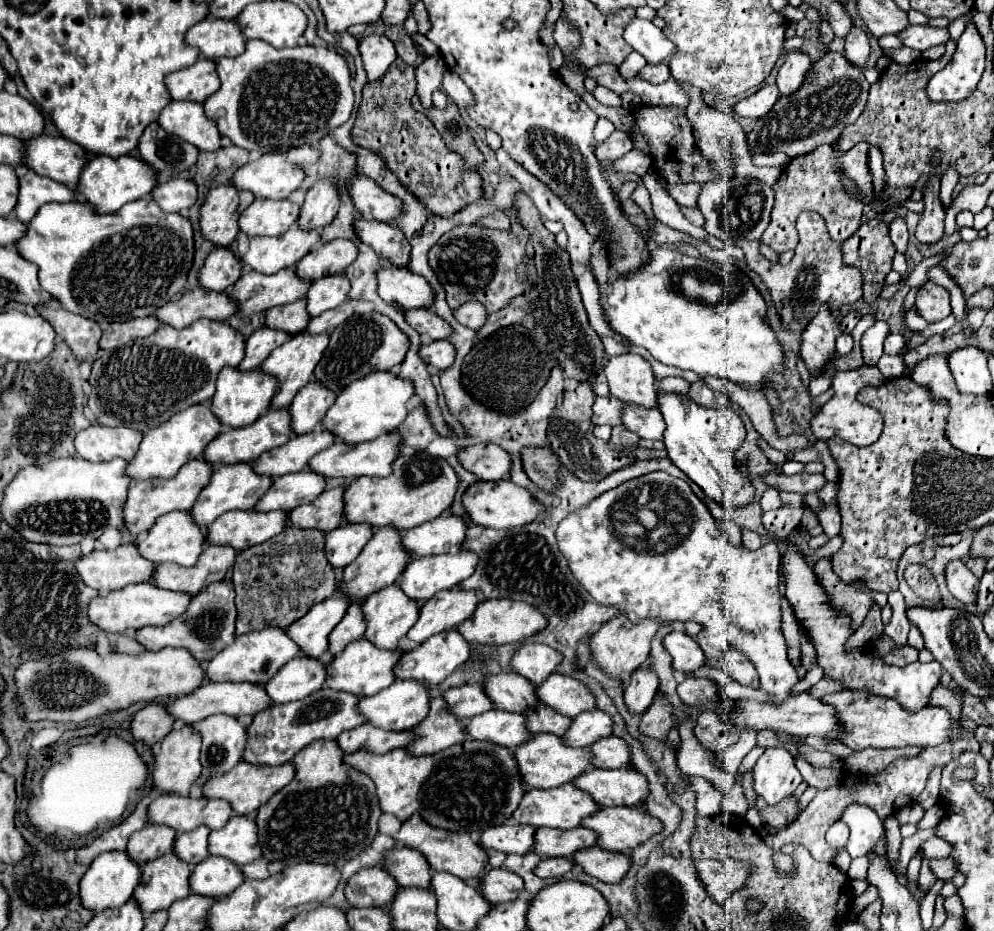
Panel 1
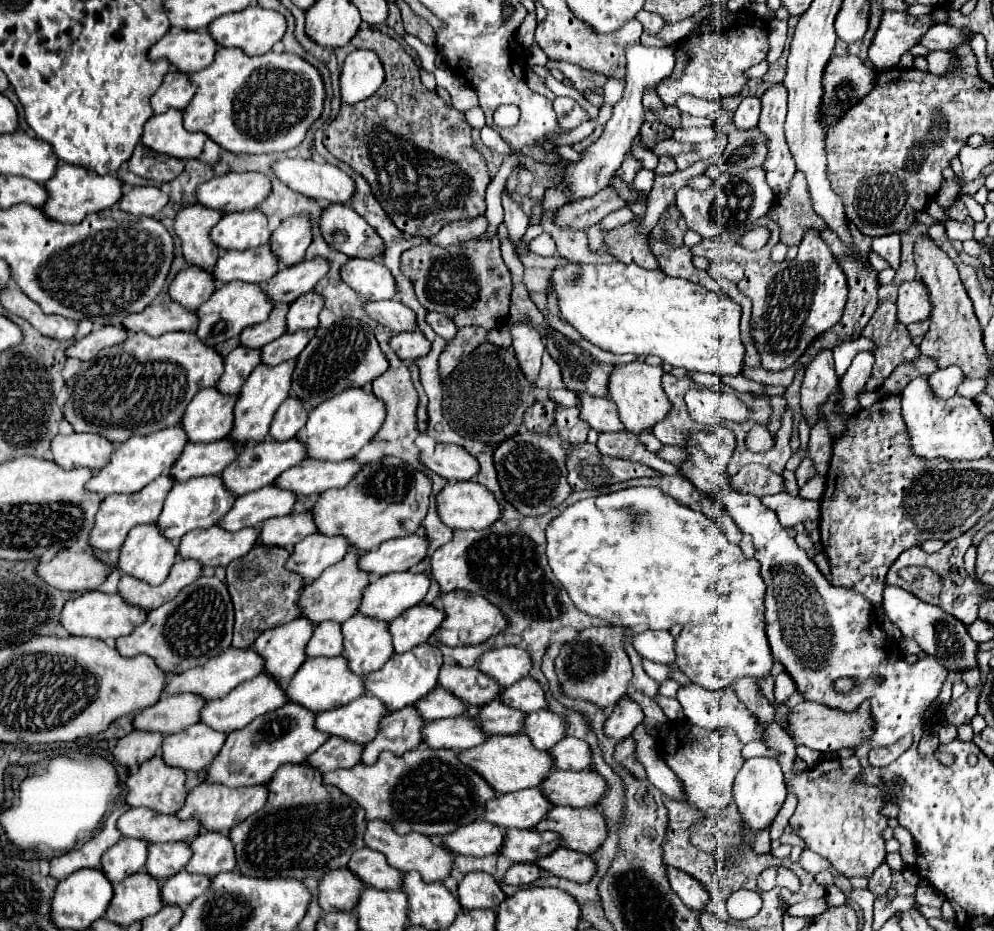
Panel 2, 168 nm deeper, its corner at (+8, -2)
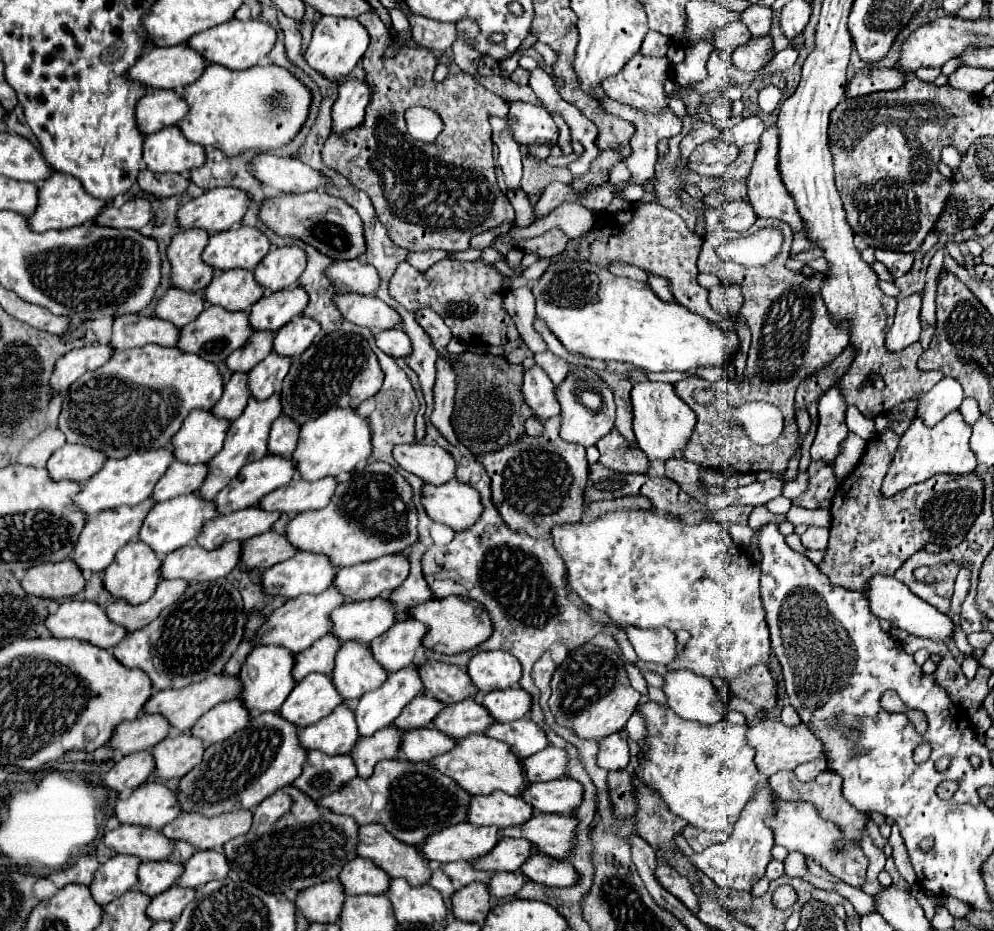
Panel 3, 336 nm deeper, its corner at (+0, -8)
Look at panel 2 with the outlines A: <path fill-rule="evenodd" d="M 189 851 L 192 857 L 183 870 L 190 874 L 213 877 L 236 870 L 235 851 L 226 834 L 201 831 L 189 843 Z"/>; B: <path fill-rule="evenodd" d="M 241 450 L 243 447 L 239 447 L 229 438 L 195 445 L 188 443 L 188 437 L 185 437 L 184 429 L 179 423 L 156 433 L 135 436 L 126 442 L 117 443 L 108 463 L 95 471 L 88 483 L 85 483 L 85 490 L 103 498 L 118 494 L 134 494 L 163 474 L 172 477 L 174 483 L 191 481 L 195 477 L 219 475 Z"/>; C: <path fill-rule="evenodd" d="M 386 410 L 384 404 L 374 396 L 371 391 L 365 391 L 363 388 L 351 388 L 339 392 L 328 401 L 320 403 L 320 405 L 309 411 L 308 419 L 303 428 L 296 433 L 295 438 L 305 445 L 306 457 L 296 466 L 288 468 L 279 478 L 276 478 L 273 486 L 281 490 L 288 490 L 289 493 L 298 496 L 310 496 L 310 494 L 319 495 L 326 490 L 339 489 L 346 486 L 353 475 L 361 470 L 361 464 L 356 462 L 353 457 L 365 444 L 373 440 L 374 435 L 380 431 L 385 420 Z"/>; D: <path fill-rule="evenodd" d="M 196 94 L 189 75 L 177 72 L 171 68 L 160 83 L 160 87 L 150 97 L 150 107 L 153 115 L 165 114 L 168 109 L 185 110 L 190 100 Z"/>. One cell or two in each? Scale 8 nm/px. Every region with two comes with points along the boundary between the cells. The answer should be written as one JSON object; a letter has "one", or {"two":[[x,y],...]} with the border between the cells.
{"A":"one","B":{"two":[[187,442],[168,470],[169,474]]},"C":{"two":[[306,457],[325,461],[352,459]]},"D":"one"}

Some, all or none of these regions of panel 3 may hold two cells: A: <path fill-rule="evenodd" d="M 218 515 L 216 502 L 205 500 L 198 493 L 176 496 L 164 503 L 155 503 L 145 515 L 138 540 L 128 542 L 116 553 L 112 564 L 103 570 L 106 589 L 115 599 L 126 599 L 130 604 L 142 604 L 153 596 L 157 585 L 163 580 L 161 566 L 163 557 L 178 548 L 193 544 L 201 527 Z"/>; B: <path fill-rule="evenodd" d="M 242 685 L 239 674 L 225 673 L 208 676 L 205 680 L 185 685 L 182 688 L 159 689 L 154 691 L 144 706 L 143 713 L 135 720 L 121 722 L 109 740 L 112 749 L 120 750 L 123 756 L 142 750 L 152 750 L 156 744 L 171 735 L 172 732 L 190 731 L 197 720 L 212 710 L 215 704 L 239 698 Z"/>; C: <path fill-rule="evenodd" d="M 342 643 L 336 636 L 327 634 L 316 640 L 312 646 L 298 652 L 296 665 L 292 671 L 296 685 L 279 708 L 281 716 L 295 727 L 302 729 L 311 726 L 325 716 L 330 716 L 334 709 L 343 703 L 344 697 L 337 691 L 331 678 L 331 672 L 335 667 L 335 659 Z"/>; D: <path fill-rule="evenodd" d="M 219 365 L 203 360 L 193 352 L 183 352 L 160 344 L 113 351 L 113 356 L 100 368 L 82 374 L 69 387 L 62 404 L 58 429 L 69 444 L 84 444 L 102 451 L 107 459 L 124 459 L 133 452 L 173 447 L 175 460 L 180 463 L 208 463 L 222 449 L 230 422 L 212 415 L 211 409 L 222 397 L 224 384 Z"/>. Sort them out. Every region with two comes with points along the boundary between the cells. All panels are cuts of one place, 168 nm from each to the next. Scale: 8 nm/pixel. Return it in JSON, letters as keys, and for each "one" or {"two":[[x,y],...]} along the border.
{"A":{"two":[[138,540],[144,542],[161,558]]},"B":{"two":[[143,713],[162,714],[174,731]]},"C":{"two":[[330,675],[311,671],[297,681]]},"D":{"two":[[210,411],[203,408],[192,410],[172,436],[172,445]]}}

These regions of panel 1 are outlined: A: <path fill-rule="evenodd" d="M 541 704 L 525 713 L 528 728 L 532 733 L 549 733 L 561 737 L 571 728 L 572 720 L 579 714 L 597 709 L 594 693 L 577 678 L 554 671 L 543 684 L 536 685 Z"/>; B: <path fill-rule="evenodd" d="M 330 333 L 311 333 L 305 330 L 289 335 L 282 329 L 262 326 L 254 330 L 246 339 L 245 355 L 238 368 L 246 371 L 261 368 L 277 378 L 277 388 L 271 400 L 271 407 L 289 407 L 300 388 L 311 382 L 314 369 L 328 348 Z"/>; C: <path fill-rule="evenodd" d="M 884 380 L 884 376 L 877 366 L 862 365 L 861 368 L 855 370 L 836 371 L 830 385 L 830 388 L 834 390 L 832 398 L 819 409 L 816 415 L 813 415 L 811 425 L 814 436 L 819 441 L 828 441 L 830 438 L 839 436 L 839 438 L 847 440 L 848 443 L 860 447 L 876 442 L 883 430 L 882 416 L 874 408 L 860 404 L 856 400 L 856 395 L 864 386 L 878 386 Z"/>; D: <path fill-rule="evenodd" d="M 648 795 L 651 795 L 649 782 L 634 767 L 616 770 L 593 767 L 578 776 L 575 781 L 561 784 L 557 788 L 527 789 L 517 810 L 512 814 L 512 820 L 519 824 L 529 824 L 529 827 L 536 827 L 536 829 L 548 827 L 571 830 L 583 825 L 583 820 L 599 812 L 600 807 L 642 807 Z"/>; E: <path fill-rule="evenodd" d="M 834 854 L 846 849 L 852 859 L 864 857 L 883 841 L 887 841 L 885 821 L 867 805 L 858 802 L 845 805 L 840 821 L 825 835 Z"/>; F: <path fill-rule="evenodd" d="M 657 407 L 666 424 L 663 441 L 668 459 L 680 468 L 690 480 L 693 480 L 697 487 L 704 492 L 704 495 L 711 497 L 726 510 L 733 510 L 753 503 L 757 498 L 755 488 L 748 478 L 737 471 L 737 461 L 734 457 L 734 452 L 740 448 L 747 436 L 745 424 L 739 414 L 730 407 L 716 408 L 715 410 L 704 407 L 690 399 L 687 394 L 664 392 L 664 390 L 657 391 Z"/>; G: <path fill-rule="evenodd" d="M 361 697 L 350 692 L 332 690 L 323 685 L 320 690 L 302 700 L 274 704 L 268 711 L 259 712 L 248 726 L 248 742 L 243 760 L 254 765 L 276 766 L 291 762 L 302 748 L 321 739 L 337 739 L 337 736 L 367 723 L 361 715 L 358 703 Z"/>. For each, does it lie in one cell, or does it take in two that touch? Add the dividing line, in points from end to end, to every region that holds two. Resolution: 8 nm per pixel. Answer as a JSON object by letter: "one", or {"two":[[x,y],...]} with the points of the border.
{"A":{"two":[[541,704],[553,707],[557,711],[573,718]]},"B":{"two":[[289,335],[283,343],[267,356],[260,367]]},"C":"one","D":{"two":[[572,782],[584,789],[601,806]]},"E":{"two":[[840,821],[849,830],[849,837],[845,848]]},"F":"one","G":"one"}

